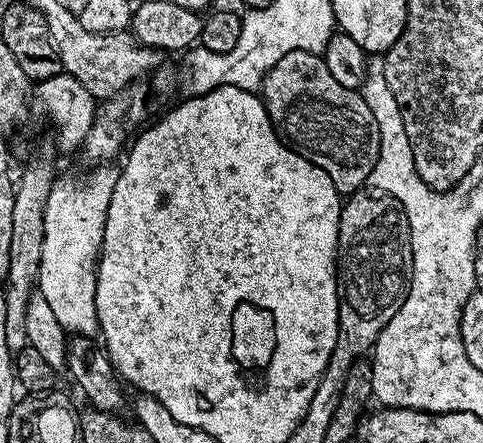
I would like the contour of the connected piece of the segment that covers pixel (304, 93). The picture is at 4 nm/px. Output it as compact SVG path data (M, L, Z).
M289 52L289 56L281 56L273 68L263 77L261 97L269 112L269 120L276 130L305 160L317 164L329 180L339 189L340 195L350 196L360 189L359 185L367 182L369 172L377 160L379 151L379 129L373 120L373 112L369 112L369 104L365 104L359 90L350 90L337 84L329 73L322 56L313 52Z

